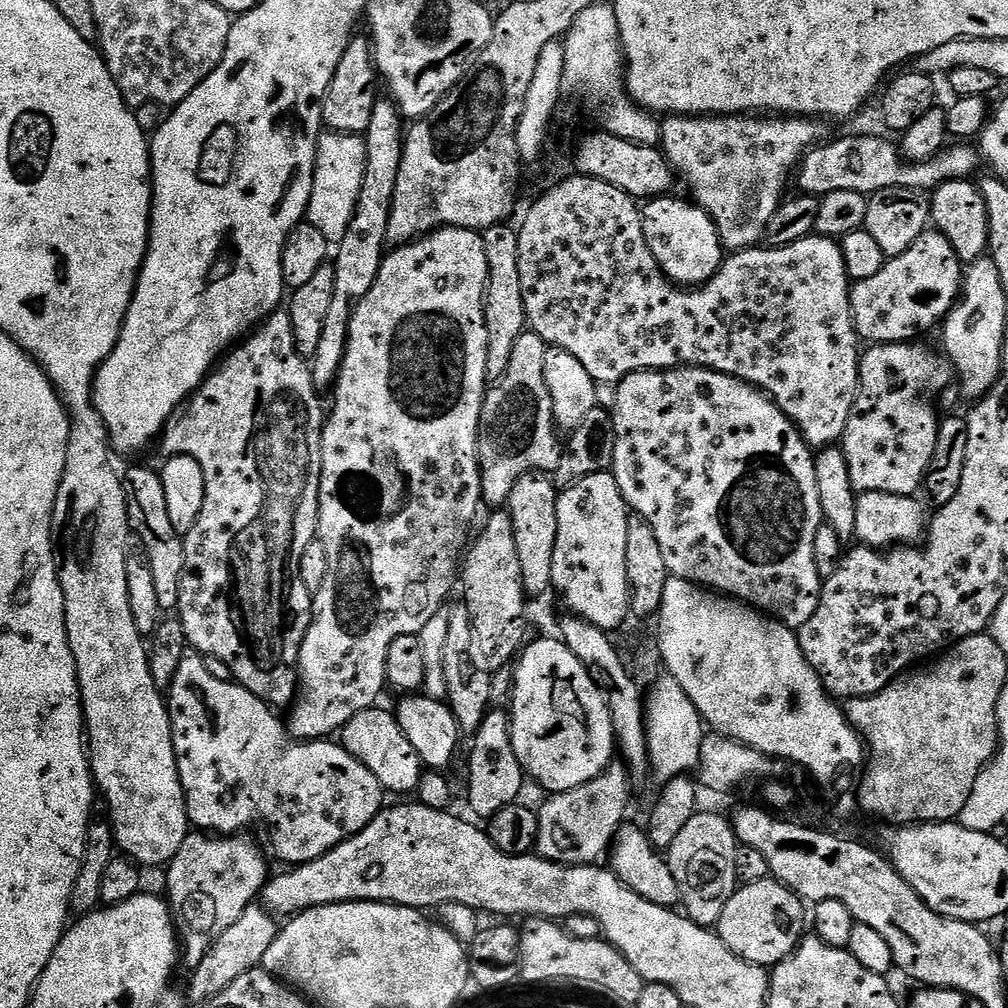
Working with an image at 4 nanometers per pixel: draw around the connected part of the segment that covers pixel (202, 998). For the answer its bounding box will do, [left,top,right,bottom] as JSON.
[188,904,278,1004]

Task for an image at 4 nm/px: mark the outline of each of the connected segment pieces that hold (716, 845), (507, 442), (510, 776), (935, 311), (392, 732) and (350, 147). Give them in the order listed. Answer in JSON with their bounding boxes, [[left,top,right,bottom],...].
[[666,810,738,929],[476,330,562,505],[468,711,526,818],[850,230,965,345],[342,706,422,793],[306,131,366,242]]

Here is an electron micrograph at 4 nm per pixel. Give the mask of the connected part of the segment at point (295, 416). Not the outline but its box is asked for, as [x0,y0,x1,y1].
[162,310,326,706]

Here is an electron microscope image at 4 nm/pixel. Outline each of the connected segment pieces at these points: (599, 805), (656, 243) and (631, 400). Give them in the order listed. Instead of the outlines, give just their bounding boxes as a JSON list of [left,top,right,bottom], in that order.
[[535,774,632,865],[642,194,726,286],[610,366,822,630]]

